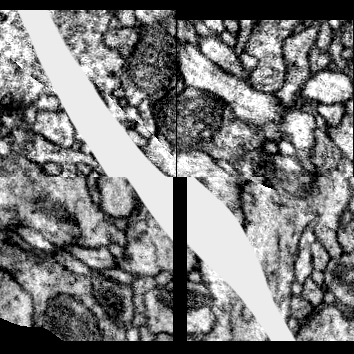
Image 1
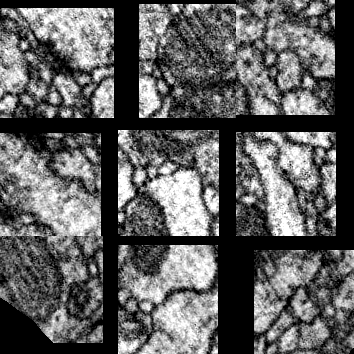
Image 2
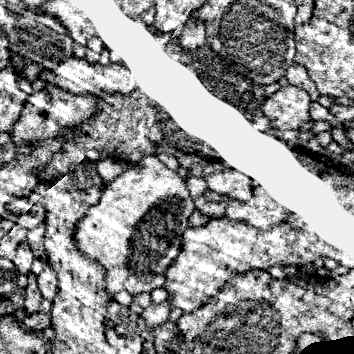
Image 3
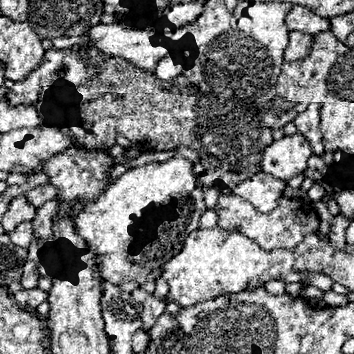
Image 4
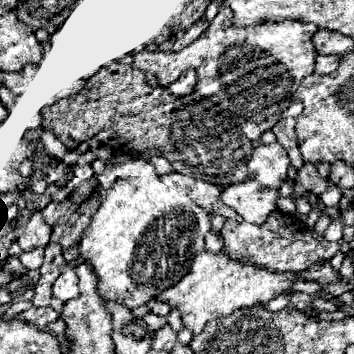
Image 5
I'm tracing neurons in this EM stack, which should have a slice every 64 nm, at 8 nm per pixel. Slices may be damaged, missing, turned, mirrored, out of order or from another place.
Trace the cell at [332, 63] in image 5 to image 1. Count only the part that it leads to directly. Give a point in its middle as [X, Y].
[123, 38]

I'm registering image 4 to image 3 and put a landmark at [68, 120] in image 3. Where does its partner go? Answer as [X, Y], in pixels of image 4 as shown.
[86, 78]

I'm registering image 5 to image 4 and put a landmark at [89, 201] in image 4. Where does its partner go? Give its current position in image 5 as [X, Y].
[96, 215]

